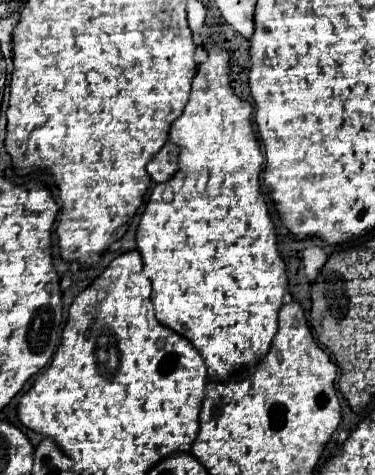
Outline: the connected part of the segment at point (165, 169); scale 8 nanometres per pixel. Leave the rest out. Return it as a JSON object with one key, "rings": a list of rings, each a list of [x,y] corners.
{"rings":[[[167,142],[155,156],[153,160],[147,164],[147,172],[151,176],[151,180],[157,182],[165,182],[169,180],[175,172],[177,172],[177,146]]]}

